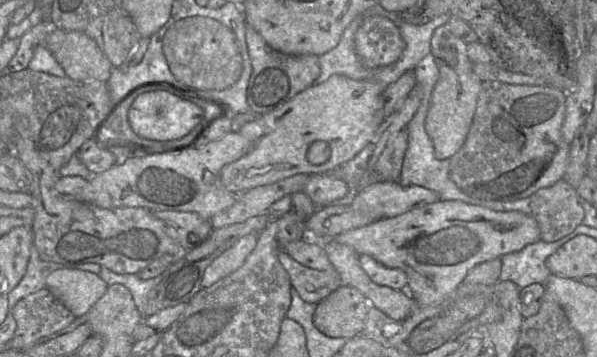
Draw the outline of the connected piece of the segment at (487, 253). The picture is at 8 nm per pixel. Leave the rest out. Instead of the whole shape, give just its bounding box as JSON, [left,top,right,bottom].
[334,200,540,306]

